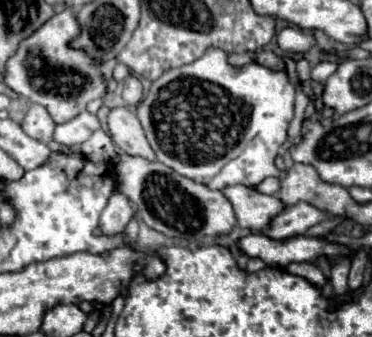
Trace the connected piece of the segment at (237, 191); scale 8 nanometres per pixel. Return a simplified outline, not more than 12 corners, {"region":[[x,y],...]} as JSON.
{"region":[[230,186],[240,228],[266,230],[286,208],[278,196]]}

